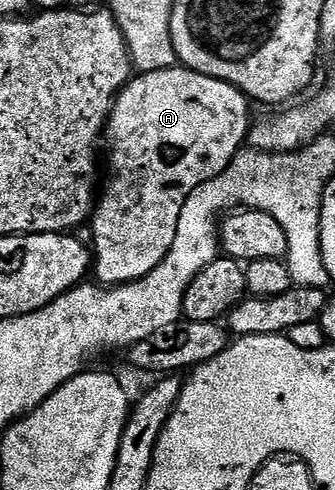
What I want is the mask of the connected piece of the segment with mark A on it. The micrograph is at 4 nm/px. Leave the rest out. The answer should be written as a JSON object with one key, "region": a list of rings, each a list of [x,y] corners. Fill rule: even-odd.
{"region":[[[175,65],[168,69],[160,69],[159,71],[144,71],[135,74],[130,82],[122,88],[120,94],[114,98],[114,110],[110,112],[110,121],[108,124],[108,143],[110,139],[110,180],[107,183],[105,180],[104,186],[100,191],[100,198],[97,200],[92,212],[92,224],[94,223],[92,271],[93,274],[98,274],[96,279],[99,284],[117,285],[119,283],[131,283],[148,273],[152,273],[152,269],[156,269],[156,265],[160,265],[160,261],[164,261],[164,257],[168,257],[168,253],[176,241],[176,225],[180,225],[180,209],[184,209],[186,198],[204,181],[212,181],[212,177],[224,173],[224,169],[228,169],[232,157],[236,157],[236,153],[243,150],[252,126],[250,107],[252,108],[251,100],[247,99],[246,94],[238,87],[234,87],[230,83],[225,83],[219,79],[213,79],[207,75],[190,71],[181,65]]]}

